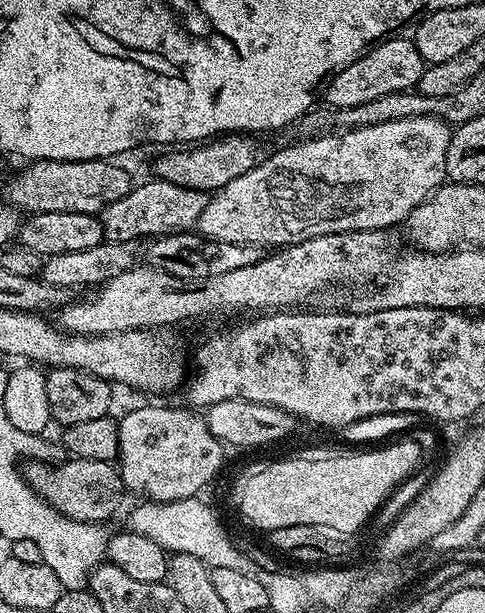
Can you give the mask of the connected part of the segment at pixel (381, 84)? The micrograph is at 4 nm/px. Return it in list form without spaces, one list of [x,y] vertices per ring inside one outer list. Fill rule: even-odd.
[[[404,34],[393,35],[372,45],[363,56],[350,62],[350,66],[346,66],[331,77],[322,92],[323,103],[329,108],[359,106],[362,102],[371,102],[373,98],[378,98],[382,94],[415,89],[419,85],[426,65],[422,54],[418,54],[415,39],[408,37],[407,40],[406,37],[400,35]]]

